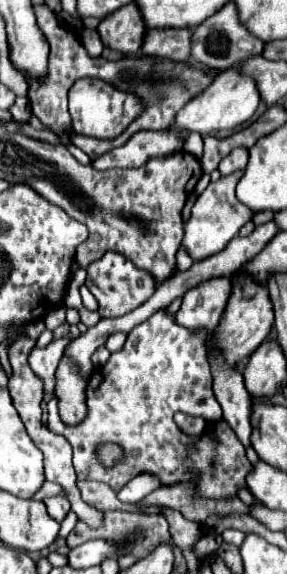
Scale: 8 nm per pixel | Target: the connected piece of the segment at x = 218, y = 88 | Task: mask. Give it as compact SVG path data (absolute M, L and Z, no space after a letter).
M235 69L215 77L215 81L211 83L211 87L203 89L197 97L193 97L177 115L175 121L171 123L171 131L187 131L187 133L201 133L201 135L209 135L213 131L221 131L221 129L235 129L237 125L245 123L247 119L251 119L251 115L255 113L257 105L261 103L261 97L255 89L255 83L251 77L239 75Z

